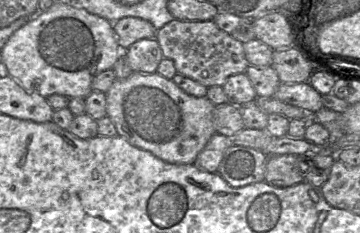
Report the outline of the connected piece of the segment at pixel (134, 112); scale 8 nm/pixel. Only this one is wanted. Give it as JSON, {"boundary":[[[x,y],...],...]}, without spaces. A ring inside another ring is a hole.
{"boundary":[[[133,72],[126,79],[116,79],[105,96],[106,116],[113,122],[117,134],[132,146],[147,151],[167,163],[193,164],[197,155],[216,133],[215,104],[206,96],[197,97],[186,93],[172,79],[167,79],[157,72]]]}

